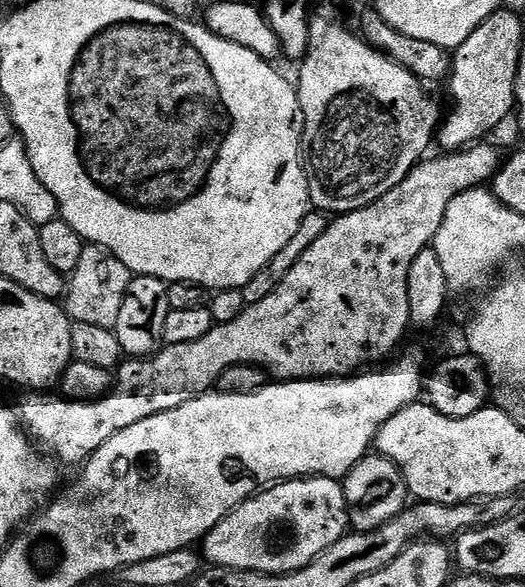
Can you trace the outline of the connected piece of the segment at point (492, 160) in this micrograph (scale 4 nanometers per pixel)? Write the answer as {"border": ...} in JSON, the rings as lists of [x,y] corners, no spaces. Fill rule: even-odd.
{"border":[[[475,143],[461,151],[442,155],[446,157],[431,156],[423,159],[398,186],[382,198],[363,209],[335,216],[327,224],[324,235],[320,235],[320,239],[316,239],[316,243],[312,243],[312,247],[300,255],[296,267],[284,275],[284,283],[280,283],[280,287],[276,287],[268,299],[260,299],[260,303],[245,306],[243,313],[234,322],[215,324],[208,335],[204,335],[204,339],[196,339],[196,343],[166,345],[149,359],[123,360],[118,373],[116,369],[116,380],[122,384],[122,389],[130,389],[130,397],[113,397],[107,393],[96,401],[76,402],[63,397],[46,397],[50,395],[42,393],[28,393],[16,405],[19,425],[32,441],[47,454],[52,453],[50,455],[59,462],[62,460],[80,465],[89,460],[91,454],[104,443],[108,443],[113,435],[124,431],[125,427],[132,427],[152,415],[172,411],[211,392],[228,367],[256,365],[265,369],[275,382],[313,381],[328,377],[349,377],[357,374],[363,366],[370,367],[393,358],[399,352],[398,344],[406,337],[406,329],[411,328],[408,275],[413,261],[422,251],[433,246],[434,236],[440,231],[440,223],[444,223],[444,215],[453,201],[465,195],[469,189],[493,182],[498,174],[500,156],[492,146],[486,144]]]}

